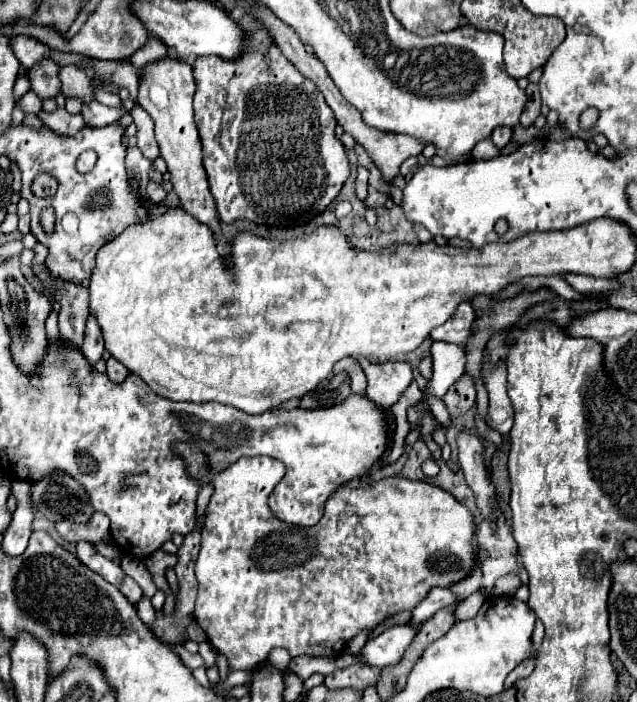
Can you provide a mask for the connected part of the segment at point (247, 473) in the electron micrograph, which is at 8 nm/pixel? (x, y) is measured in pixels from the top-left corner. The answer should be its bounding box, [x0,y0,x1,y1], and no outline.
[176,444,480,670]

